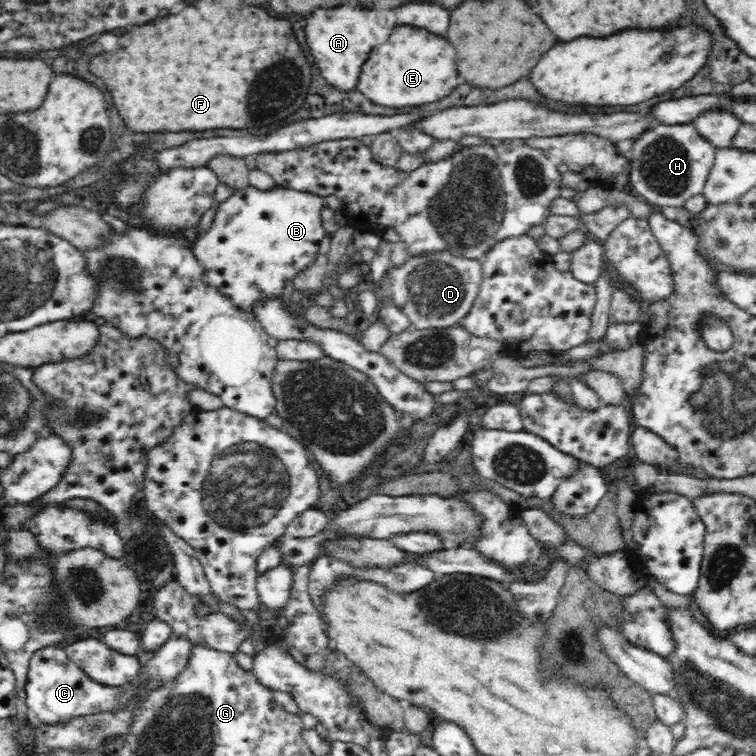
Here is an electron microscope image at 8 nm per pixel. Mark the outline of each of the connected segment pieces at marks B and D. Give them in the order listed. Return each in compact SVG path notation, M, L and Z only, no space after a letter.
M252 186L235 189L224 202L216 204L214 220L208 230L189 240L193 260L204 270L199 277L206 286L214 288L220 296L230 301L233 308L250 312L254 316L256 305L280 300L290 282L297 282L300 273L310 268L319 254L320 241L325 238L321 221L324 197L284 187L258 190Z
M436 252L410 256L400 267L388 272L386 286L381 290L393 298L394 305L402 307L414 327L457 326L474 303L481 281L481 262L456 258L451 254Z

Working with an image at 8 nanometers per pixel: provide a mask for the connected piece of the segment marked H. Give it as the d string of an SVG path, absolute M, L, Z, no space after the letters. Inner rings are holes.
M660 124L650 134L634 139L630 144L631 150L627 154L628 164L628 188L637 192L646 201L656 208L684 207L684 203L692 196L700 194L708 173L714 164L717 148L712 146L708 139L702 138L692 124Z

